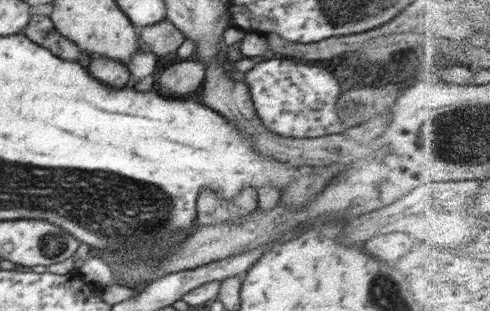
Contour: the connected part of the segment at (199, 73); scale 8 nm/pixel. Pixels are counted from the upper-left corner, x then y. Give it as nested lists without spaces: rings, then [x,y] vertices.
[[[195,57],[184,60],[166,68],[158,78],[158,88],[168,94],[190,95],[195,92],[205,80],[206,63]]]

